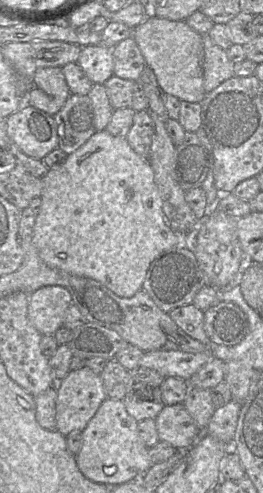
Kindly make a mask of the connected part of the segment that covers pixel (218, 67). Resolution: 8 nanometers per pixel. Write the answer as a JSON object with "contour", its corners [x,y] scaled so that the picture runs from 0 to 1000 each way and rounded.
{"contour":[[[791,69],[768,71],[768,83],[776,183],[795,189],[894,154],[890,128],[871,122],[859,101],[821,91]]]}

